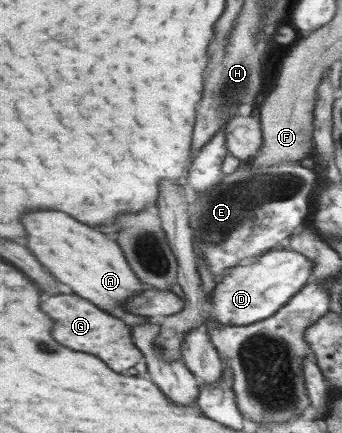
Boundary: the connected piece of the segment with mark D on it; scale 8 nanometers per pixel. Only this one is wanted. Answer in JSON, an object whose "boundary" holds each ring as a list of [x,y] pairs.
{"boundary":[[[269,250],[261,254],[249,265],[235,266],[227,276],[217,284],[210,297],[209,319],[221,325],[251,325],[273,316],[287,304],[314,275],[314,263],[309,257],[293,250]]]}

